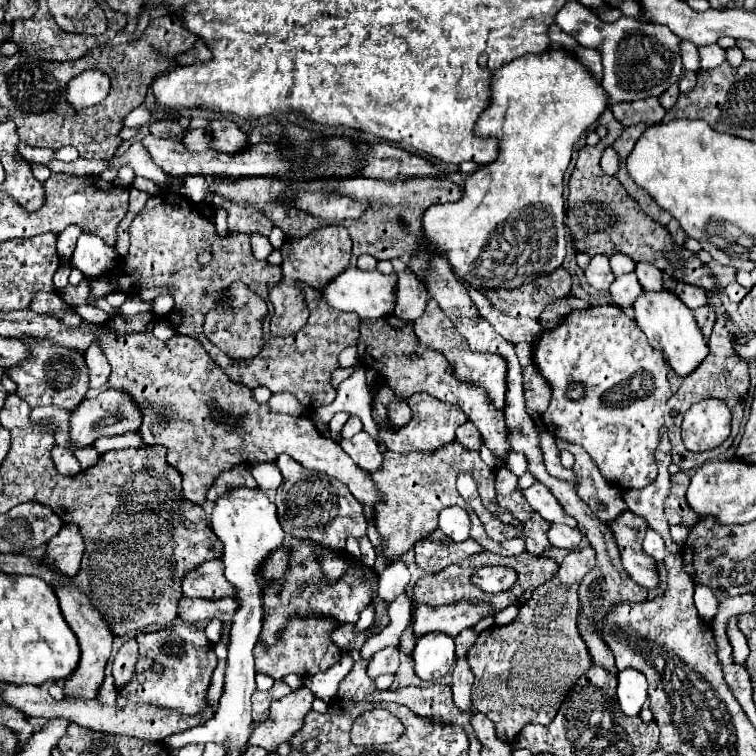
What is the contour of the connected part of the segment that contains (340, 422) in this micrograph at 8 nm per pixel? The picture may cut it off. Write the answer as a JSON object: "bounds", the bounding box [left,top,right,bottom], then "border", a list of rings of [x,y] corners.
{"bounds":[331,413,349,441],"border":[[[335,413],[335,417],[331,419],[331,439],[333,441],[341,441],[341,435],[339,435],[339,431],[341,431],[341,427],[345,425],[345,421],[349,419],[349,413]]]}

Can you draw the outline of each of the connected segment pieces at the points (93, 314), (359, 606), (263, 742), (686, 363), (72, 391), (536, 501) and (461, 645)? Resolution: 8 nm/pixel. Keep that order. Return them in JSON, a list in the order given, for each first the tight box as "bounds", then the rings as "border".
[{"bounds":[71,303,109,323],"border":[[[81,303],[81,305],[71,305],[71,311],[73,313],[79,313],[81,319],[85,321],[91,321],[91,323],[107,323],[109,321],[109,315],[99,309],[99,307],[93,307],[93,305],[87,305],[87,303]]]},{"bounds":[261,539,373,647],"border":[[[293,539],[291,541],[291,559],[289,559],[289,571],[281,579],[273,579],[265,591],[263,591],[263,631],[261,641],[269,647],[277,643],[281,637],[281,631],[285,629],[287,621],[291,619],[305,619],[313,615],[333,617],[341,623],[357,623],[359,613],[371,603],[373,589],[371,583],[365,579],[365,565],[349,565],[349,571],[341,575],[339,581],[327,581],[321,567],[319,567],[319,555],[315,551],[319,543],[305,541],[305,539]]]},{"bounds":[242,687,313,755],"border":[[[301,687],[297,691],[291,691],[287,697],[273,701],[269,719],[253,731],[242,755],[251,745],[261,746],[273,753],[281,743],[289,743],[289,739],[303,727],[305,715],[311,711],[313,699],[313,693],[307,687]]]},{"bounds":[633,291,709,377],"border":[[[669,291],[645,293],[645,295],[641,295],[641,299],[637,299],[633,311],[635,311],[637,325],[647,335],[651,347],[661,349],[665,353],[665,361],[671,365],[671,369],[679,377],[693,373],[701,365],[701,361],[709,355],[707,341],[693,317],[693,311],[689,307],[685,307],[685,303],[681,303],[677,299],[677,295],[673,295]]]},{"bounds":[7,343,89,409],"border":[[[29,343],[33,347],[33,359],[29,363],[23,363],[21,367],[13,367],[13,371],[7,371],[7,375],[17,383],[19,397],[27,401],[31,407],[43,407],[43,405],[59,405],[65,409],[75,409],[89,389],[89,379],[85,371],[85,359],[81,353],[53,347],[53,343]]]},{"bounds":[523,481,577,527],"border":[[[537,481],[537,483],[531,485],[529,489],[525,489],[523,495],[525,495],[527,503],[529,503],[543,519],[547,519],[549,523],[565,523],[565,525],[569,525],[569,527],[577,527],[575,519],[563,511],[561,503],[555,499],[555,495],[553,495],[543,483]]]},{"bounds":[455,629,479,657],"border":[[[469,629],[469,631],[463,631],[461,635],[455,637],[455,643],[457,643],[457,657],[465,657],[465,655],[467,655],[467,651],[469,651],[471,645],[475,643],[477,635],[479,635],[477,631]]]}]

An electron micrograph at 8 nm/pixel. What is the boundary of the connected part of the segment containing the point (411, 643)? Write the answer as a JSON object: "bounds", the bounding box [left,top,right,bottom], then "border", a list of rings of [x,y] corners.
{"bounds":[399,625,415,657],"border":[[[409,625],[403,635],[401,635],[401,643],[399,643],[399,649],[411,657],[413,653],[413,647],[415,647],[415,635],[413,635],[413,625]]]}

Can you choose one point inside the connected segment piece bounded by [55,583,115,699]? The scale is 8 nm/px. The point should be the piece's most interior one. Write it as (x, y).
(95, 638)

